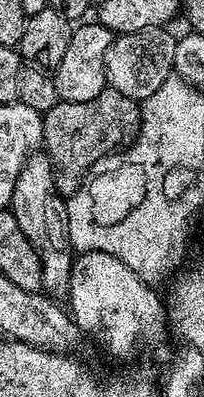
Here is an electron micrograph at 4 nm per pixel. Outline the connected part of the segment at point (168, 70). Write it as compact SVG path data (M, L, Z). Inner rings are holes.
M150 28L116 35L111 48L107 48L105 57L105 80L108 89L123 92L123 96L134 100L149 98L152 94L160 95L174 73L173 61L177 47L174 35L169 35L167 31L165 28Z

